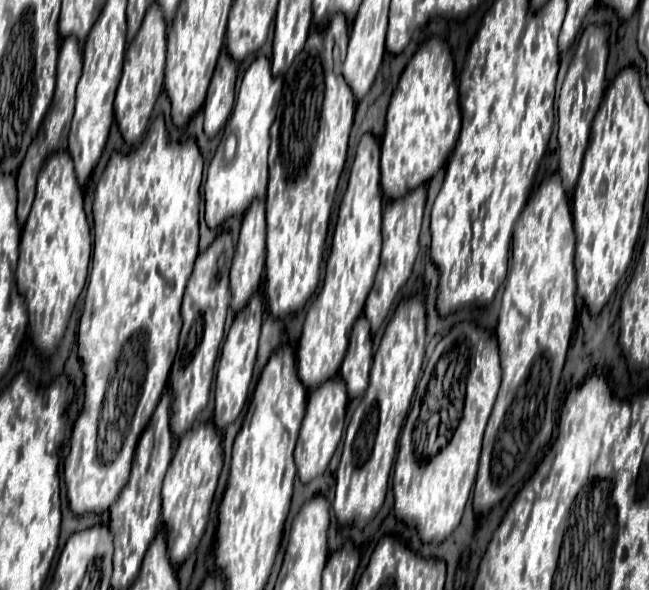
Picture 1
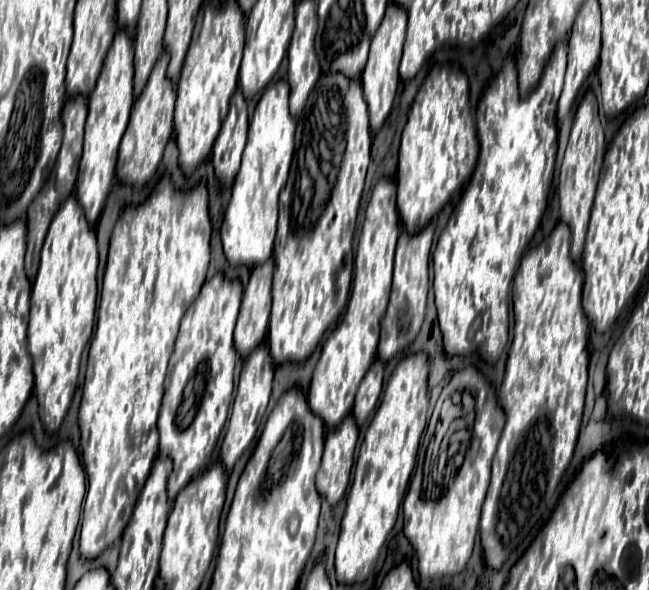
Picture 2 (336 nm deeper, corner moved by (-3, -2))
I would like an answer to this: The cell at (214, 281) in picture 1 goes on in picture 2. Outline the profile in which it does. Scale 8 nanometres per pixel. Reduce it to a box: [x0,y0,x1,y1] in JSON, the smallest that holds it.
[159,274,243,500]

